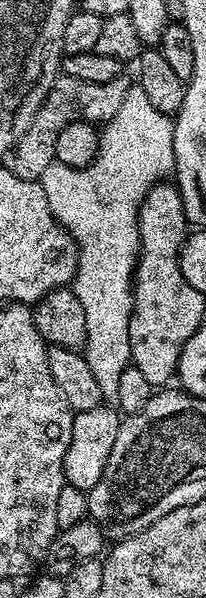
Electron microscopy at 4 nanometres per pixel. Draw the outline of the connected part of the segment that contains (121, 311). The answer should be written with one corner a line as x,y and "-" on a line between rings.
138,83
132,84
117,115
113,115
113,119
102,126
99,154
93,159
93,163
84,169
74,169
54,160
49,167
45,167
41,178
45,199
49,199
49,211
53,211
53,215
75,240
75,247
79,250
73,288
85,311
87,342
83,344
81,352
107,399
117,397
121,373
131,365
129,319
135,298
135,267
139,264
139,205
154,185
172,176
175,168
174,130
174,120
153,107
153,102
147,98
145,91
141,91

